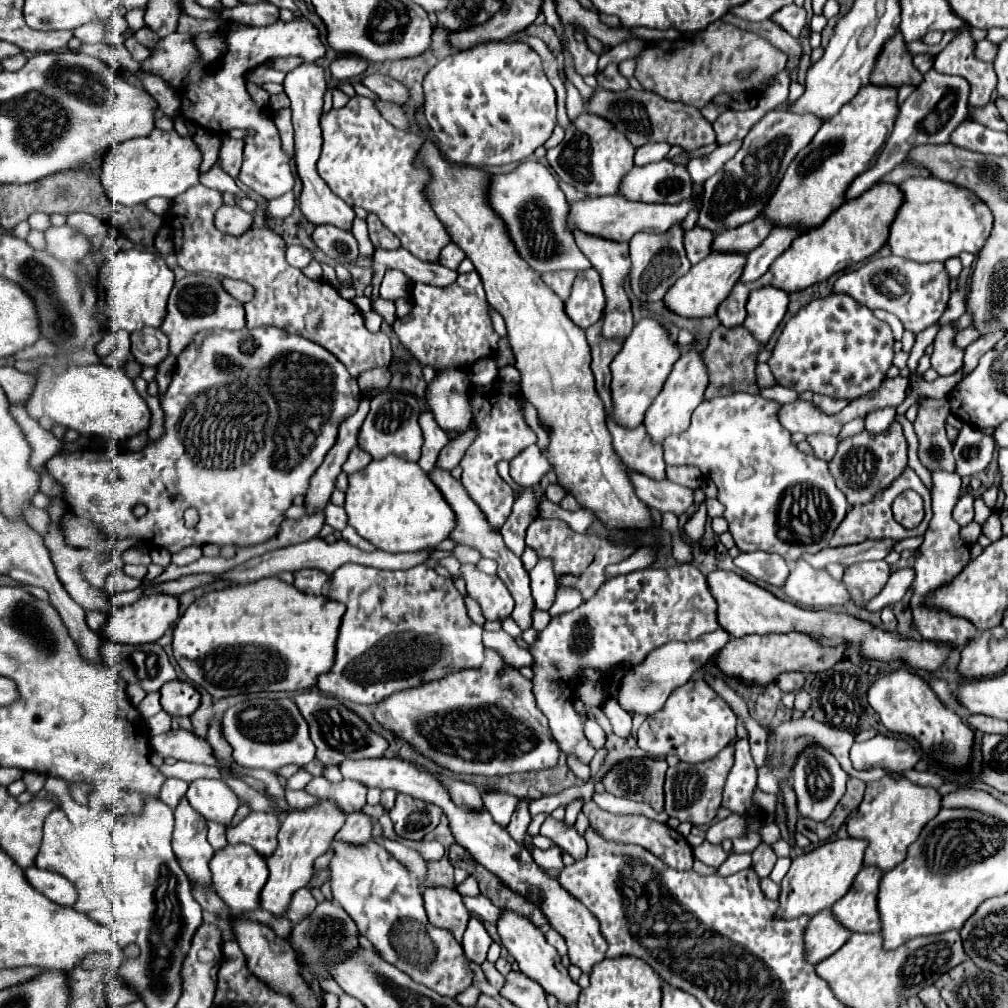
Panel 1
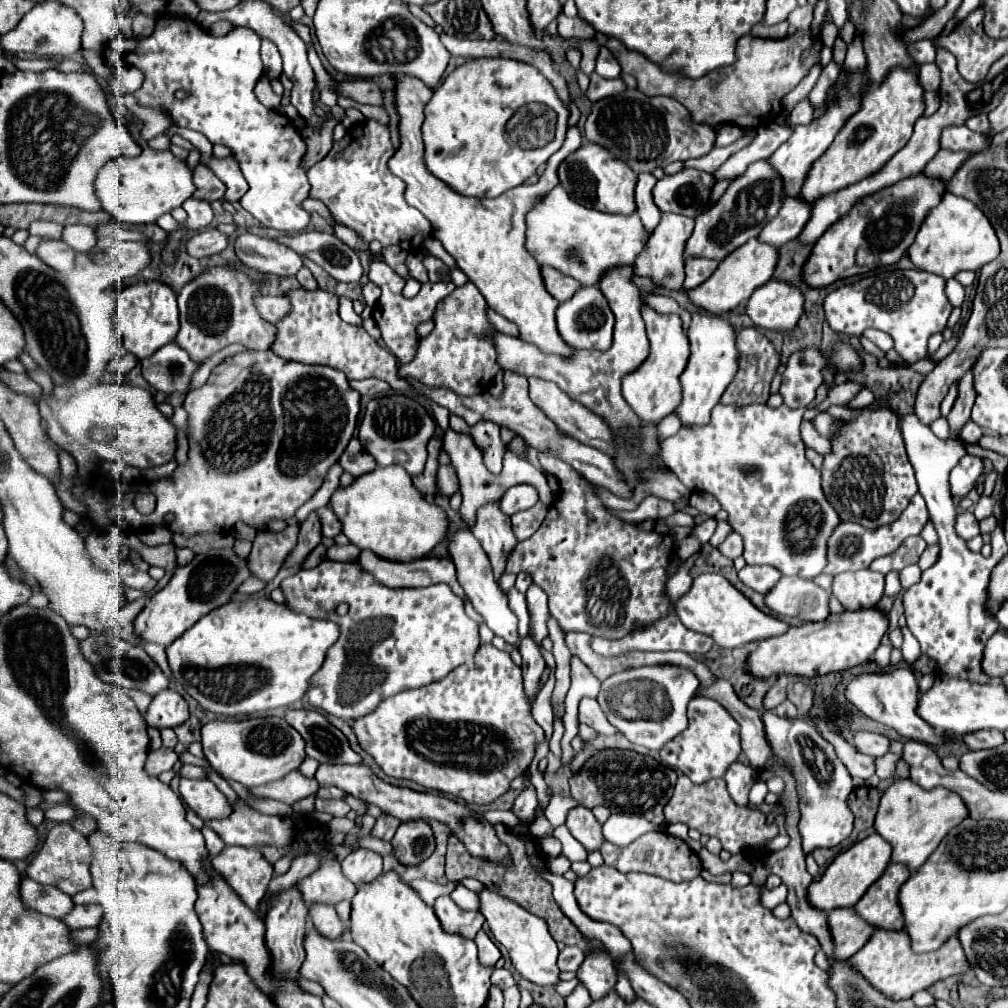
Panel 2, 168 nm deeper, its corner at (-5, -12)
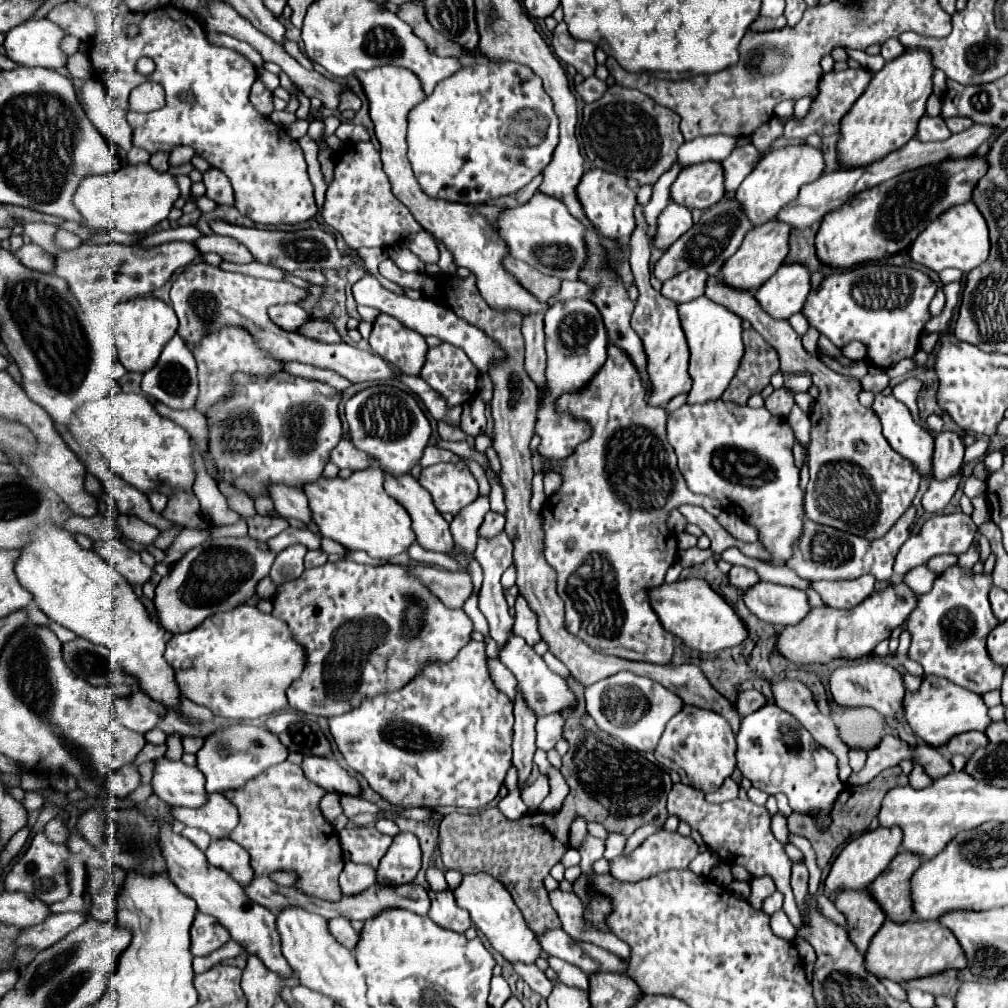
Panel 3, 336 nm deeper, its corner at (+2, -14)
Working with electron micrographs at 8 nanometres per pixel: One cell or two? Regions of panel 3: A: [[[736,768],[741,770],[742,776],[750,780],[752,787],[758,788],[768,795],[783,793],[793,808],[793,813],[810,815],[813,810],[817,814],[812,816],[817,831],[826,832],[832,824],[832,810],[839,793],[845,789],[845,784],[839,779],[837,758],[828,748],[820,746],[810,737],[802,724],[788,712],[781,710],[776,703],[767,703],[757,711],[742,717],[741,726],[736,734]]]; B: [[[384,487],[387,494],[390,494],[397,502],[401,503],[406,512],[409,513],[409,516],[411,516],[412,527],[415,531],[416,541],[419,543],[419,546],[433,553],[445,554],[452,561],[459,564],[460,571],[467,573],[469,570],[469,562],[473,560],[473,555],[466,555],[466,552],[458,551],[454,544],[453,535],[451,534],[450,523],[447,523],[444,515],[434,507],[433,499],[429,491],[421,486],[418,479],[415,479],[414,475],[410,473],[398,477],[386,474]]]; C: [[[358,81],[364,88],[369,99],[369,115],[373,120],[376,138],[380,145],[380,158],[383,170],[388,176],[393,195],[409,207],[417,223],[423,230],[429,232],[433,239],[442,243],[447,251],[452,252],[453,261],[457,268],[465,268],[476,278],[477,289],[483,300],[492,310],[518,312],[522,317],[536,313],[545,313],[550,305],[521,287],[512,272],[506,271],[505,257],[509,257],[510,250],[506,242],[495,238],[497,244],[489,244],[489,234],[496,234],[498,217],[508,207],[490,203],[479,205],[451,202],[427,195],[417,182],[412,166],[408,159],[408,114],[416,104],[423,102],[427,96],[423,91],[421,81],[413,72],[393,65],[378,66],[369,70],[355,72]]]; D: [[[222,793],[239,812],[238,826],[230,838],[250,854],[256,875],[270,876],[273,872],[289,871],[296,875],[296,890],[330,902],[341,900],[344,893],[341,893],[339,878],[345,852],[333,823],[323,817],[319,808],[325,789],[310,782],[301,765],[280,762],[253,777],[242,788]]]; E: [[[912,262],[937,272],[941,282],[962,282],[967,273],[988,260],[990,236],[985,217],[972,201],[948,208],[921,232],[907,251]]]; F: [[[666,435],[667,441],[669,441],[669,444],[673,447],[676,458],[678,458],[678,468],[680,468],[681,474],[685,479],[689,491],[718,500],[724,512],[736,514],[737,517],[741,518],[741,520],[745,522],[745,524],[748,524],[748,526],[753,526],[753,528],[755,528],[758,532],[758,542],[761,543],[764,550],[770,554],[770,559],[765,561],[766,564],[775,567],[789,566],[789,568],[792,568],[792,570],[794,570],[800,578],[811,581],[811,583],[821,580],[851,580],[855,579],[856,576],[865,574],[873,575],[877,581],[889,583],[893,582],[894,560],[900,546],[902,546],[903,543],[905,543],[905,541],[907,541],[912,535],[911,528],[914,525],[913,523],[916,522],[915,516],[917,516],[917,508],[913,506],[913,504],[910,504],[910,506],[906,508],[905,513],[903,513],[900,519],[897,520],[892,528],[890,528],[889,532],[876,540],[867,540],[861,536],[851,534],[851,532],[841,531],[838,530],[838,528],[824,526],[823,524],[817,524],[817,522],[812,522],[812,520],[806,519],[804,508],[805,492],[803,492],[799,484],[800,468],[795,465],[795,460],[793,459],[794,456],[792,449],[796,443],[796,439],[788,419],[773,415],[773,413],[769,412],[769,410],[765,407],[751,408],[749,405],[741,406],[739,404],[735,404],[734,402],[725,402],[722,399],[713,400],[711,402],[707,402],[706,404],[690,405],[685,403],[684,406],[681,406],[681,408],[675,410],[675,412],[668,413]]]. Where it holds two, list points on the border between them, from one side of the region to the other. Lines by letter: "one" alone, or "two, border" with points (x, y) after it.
A: one
B: one
C: one
D: one
E: two, border (938, 273), (946, 268), (955, 268), (965, 275)
F: two, border (806, 519), (802, 536), (793, 548), (792, 556), (786, 562), (786, 565)

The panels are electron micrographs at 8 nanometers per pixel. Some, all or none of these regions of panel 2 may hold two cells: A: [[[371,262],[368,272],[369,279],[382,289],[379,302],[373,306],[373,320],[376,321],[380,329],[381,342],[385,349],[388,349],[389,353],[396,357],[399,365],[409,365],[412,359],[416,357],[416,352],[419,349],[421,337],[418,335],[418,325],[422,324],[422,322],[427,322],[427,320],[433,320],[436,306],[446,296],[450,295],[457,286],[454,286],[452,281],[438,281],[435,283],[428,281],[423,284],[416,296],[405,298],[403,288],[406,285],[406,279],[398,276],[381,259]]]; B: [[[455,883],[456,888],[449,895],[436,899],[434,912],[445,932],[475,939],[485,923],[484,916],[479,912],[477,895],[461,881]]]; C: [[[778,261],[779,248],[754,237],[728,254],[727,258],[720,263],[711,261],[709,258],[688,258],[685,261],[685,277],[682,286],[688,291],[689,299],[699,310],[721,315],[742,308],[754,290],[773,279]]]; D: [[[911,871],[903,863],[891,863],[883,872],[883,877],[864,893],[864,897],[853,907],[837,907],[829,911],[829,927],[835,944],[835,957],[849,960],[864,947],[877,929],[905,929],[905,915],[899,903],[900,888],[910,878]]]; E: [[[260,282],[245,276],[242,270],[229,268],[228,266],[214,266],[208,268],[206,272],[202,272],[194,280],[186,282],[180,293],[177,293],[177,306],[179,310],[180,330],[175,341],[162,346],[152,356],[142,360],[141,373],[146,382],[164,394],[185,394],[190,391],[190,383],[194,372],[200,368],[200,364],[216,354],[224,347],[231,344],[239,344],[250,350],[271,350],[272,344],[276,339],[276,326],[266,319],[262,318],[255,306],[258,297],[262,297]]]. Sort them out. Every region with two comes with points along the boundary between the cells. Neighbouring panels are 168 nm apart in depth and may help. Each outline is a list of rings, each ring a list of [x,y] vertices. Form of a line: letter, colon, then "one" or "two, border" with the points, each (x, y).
A: one
B: two, border (449, 895), (459, 907), (478, 911)
C: two, border (719, 263), (702, 283), (688, 291)
D: two, border (852, 907), (861, 917), (877, 928)
E: two, border (174, 342), (187, 352), (200, 363)

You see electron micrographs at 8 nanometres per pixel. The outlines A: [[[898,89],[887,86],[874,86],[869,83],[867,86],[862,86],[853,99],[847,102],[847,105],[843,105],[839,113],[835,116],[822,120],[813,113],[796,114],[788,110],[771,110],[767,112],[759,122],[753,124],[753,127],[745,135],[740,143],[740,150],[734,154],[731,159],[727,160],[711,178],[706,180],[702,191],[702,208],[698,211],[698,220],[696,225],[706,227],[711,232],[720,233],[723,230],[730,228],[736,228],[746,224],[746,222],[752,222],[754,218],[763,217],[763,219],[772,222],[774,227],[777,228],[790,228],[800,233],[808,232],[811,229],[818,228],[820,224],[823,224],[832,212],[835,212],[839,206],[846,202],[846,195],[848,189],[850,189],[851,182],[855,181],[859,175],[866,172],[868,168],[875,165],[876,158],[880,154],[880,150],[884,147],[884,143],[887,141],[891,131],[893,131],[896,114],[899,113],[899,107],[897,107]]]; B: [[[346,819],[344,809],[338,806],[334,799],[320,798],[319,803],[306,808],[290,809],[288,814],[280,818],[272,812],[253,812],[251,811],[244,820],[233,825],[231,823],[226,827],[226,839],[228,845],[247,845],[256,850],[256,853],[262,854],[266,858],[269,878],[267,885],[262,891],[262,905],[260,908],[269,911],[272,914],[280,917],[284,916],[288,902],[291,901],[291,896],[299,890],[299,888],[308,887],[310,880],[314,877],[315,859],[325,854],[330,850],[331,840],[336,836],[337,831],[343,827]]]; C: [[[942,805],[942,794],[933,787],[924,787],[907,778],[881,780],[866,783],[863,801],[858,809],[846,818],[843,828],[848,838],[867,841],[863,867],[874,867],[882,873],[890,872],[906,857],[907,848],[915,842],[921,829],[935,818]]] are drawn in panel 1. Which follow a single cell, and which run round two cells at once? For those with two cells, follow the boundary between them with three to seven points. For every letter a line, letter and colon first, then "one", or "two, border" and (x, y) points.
A: two, border (826, 121), (790, 161), (774, 191), (760, 208), (758, 216)
B: two, border (282, 818), (277, 832), (277, 844), (274, 851), (266, 858)
C: one

